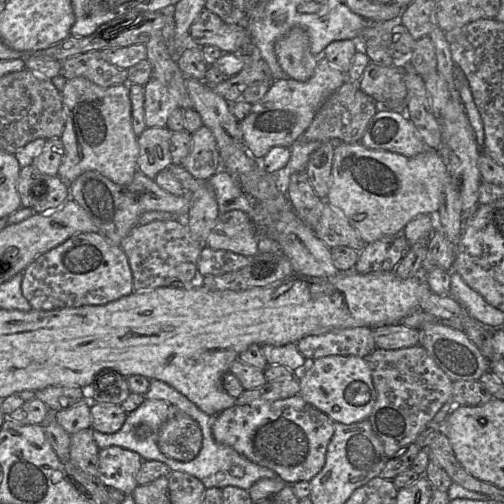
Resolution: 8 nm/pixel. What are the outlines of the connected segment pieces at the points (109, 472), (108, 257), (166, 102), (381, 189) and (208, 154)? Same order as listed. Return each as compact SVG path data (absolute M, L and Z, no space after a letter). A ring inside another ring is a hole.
M119 446L101 449L98 454L99 478L107 488L132 495L138 486L136 478L143 461L137 452Z
M82 232L34 259L23 271L21 291L32 309L50 311L84 305L104 305L131 294L134 289L129 261L121 246L112 244L98 232Z
M155 78L144 85L144 116L147 127L165 127L178 101L166 86Z
M341 142L334 148L331 182L326 201L347 219L368 244L403 232L406 225L420 214L435 218L448 176L447 164L435 150L426 149L414 157L406 157L389 151L372 150L361 142Z
M201 126L192 134L191 151L183 166L200 181L207 181L222 168L216 139L207 126Z

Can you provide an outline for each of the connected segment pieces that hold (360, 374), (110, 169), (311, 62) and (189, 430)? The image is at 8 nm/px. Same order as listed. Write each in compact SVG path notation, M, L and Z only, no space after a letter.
M330 355L308 361L306 367L299 372L299 395L316 409L325 413L333 422L352 424L369 419L373 410L377 393L366 358L355 355Z
M77 77L66 81L61 92L65 127L60 137L64 145L64 157L58 170L58 177L71 185L81 174L97 171L118 185L127 185L138 170L139 146L132 128L129 83L108 88L100 87L86 78Z
M293 27L275 44L278 63L285 75L297 81L307 81L314 74L318 57L312 54L307 32Z
M173 405L168 406L168 418L158 434L162 453L178 461L194 459L202 446L202 431L189 415Z

